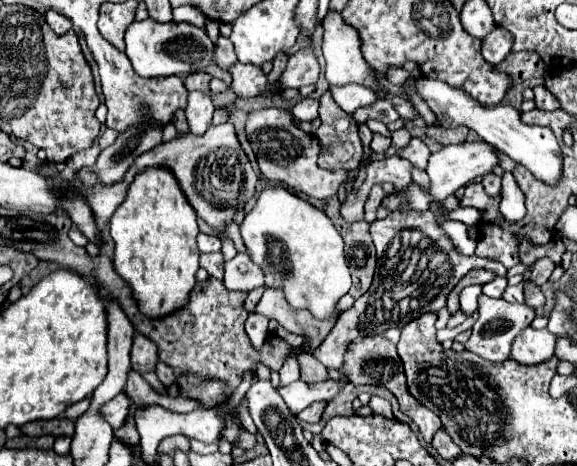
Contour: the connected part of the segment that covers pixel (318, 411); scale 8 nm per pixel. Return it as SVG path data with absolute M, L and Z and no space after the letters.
M325 402L311 404L309 408L301 410L301 412L297 414L297 418L303 420L303 422L311 422L311 424L315 424L315 422L319 422L319 418L321 418L321 414L323 414L323 408L325 408Z

